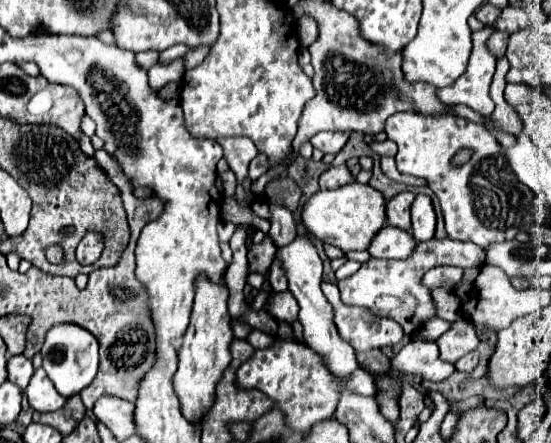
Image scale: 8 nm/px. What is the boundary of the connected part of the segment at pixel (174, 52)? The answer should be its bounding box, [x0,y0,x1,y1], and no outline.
[159,44,189,64]

